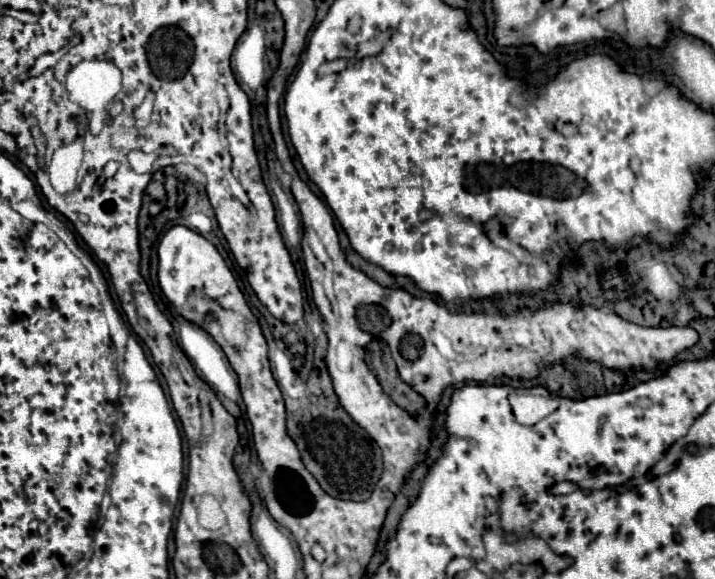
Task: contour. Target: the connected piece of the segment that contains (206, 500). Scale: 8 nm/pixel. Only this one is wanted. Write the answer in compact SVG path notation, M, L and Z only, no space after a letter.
M203 495L197 503L197 521L203 529L219 531L225 527L225 511L223 503L219 503L213 495Z

